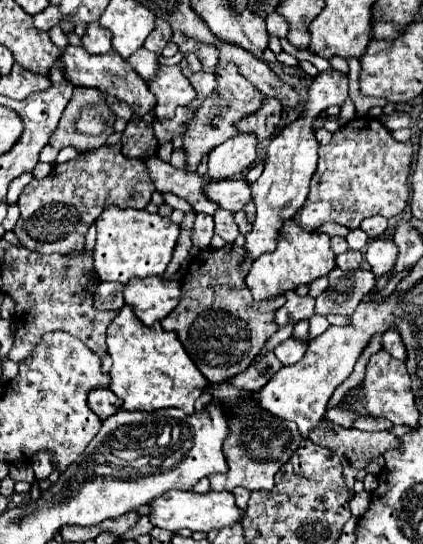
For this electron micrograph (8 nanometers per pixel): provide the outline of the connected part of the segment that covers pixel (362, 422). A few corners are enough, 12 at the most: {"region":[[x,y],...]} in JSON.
{"region":[[359,417],[353,421],[361,431],[387,431],[391,421],[375,417]]}

